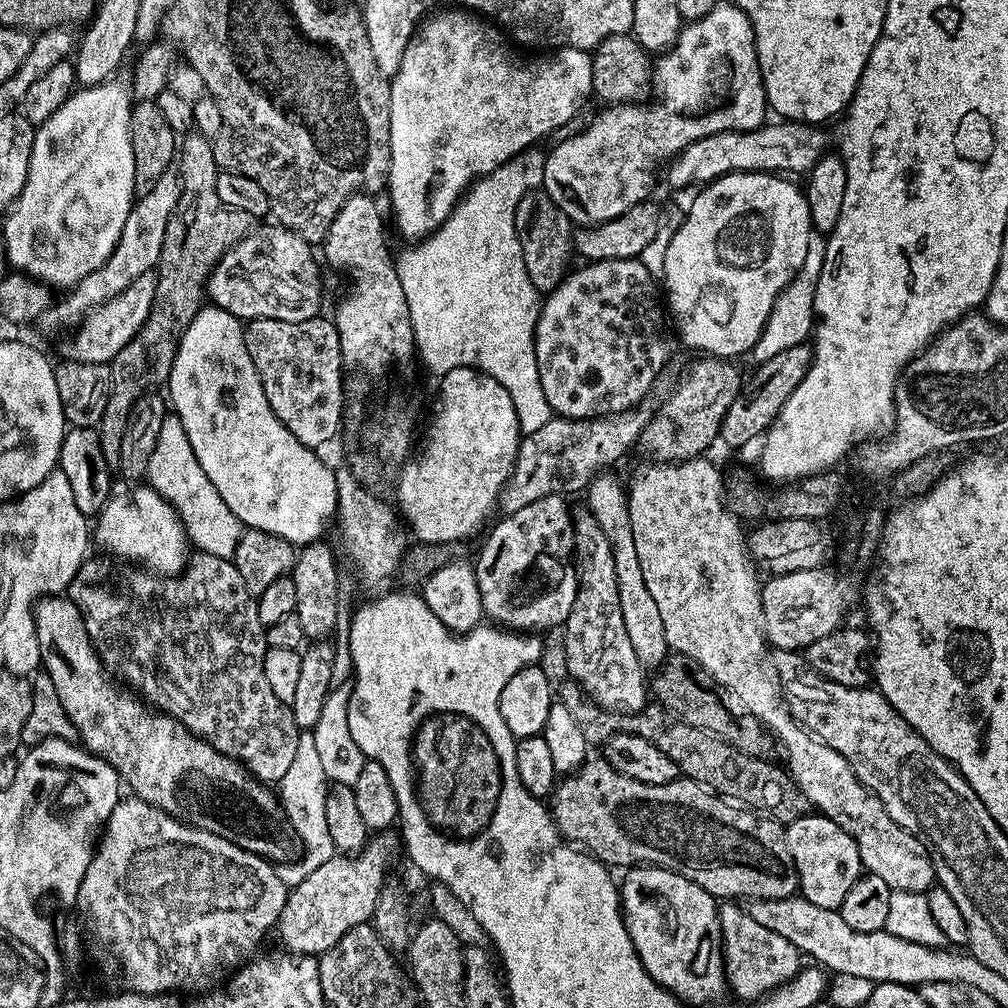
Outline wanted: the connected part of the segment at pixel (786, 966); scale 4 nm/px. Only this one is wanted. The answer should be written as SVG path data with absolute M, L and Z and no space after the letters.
M724 902L719 905L720 910L720 943L722 945L722 951L724 953L724 972L728 976L728 987L734 993L737 992L744 1000L749 1000L749 1002L755 1002L768 995L769 992L773 992L778 986L782 986L788 980L793 980L796 975L801 971L802 954L795 948L790 942L786 942L786 938L782 938L782 934L774 934L774 930L766 930L766 926L762 926L759 922L754 922L754 918L750 918L750 914L743 907L739 908L739 903L736 902Z

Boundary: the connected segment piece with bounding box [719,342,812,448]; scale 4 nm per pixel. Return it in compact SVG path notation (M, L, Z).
M805 342L798 346L790 346L790 350L782 350L770 362L762 362L753 367L752 377L747 377L740 393L730 402L730 410L722 418L719 439L725 440L732 448L744 448L751 440L759 441L774 418L786 406L786 398L798 390L802 378L806 378L806 370L812 365L812 345Z

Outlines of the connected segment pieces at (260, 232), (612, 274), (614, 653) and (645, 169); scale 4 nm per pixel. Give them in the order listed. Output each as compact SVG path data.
M271 226L257 227L246 238L242 238L212 268L208 276L206 296L215 307L234 314L242 322L249 320L285 320L302 322L315 320L320 312L320 272L312 257L313 245L289 228Z
M593 260L585 263L584 268L569 271L562 283L552 292L543 297L540 305L540 317L536 323L536 337L534 338L534 350L538 362L538 377L541 379L542 392L546 401L556 416L564 416L567 420L595 420L597 416L613 416L615 412L628 412L631 408L643 405L648 391L656 384L660 371L668 364L672 356L672 344L668 341L668 328L664 325L666 320L666 308L662 303L662 292L658 287L657 277L642 266L642 262L635 260Z
M587 510L575 513L570 540L574 545L576 593L574 606L562 625L567 675L583 688L589 700L609 708L611 712L638 712L649 703L650 684L646 676L644 680L646 669L638 654L634 654L634 646L626 635L610 542L606 542L602 526L598 526Z
M717 2L714 10L710 10L710 14L706 14L706 18L698 18L685 23L681 27L679 38L676 39L671 49L655 57L652 65L652 91L654 99L651 102L629 102L627 104L601 107L601 112L581 132L576 132L573 136L558 141L552 149L547 149L544 158L542 191L552 199L554 206L558 206L558 210L562 210L562 214L566 214L566 218L572 220L573 225L591 226L602 222L610 222L610 218L618 218L618 214L626 214L626 210L630 210L630 206L645 203L651 197L648 195L651 194L652 187L656 184L656 171L659 170L660 164L661 168L667 165L678 153L686 150L686 146L698 142L698 138L710 138L710 134L722 134L723 132L749 132L765 123L766 117L764 115L769 115L770 109L766 98L766 90L760 82L756 39L754 38L750 18L746 18L744 11L730 2Z

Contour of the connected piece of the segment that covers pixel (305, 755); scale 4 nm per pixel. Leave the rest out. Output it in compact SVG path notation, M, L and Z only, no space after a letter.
M311 730L301 731L298 747L294 752L294 759L286 774L278 782L278 798L284 809L289 825L293 826L299 838L304 842L304 859L298 862L283 863L277 872L289 888L296 887L310 871L328 862L337 855L333 838L330 836L329 823L326 822L326 798L330 781L322 767L322 758L319 757L318 746L315 745L314 734Z

